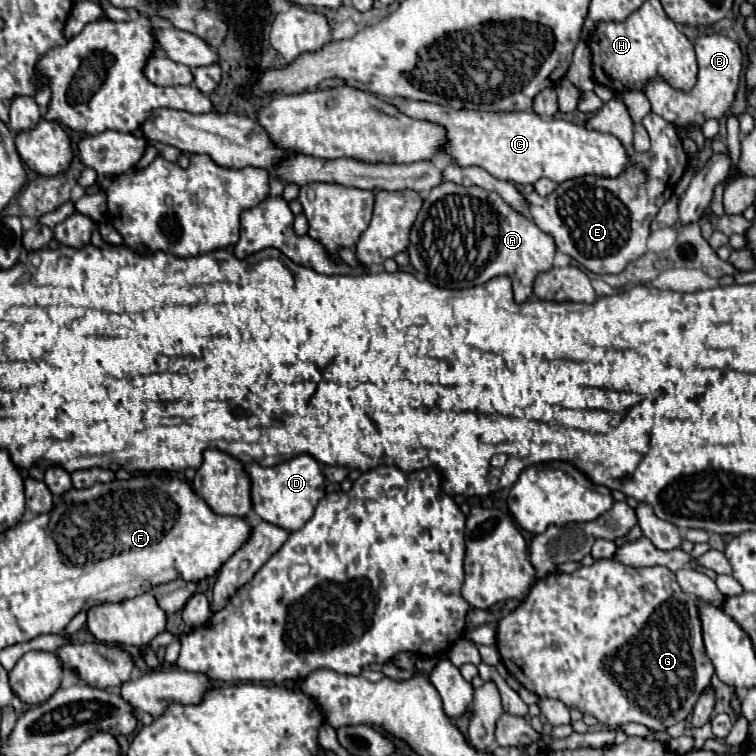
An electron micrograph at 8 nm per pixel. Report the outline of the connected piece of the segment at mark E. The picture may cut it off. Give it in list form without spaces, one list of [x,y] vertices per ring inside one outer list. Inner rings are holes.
[[[610,99],[608,103],[604,103],[604,107],[586,123],[588,129],[596,129],[596,131],[602,131],[602,133],[612,133],[616,135],[622,145],[626,147],[630,159],[632,159],[632,165],[618,177],[618,179],[602,179],[602,177],[580,177],[580,179],[570,179],[570,181],[564,181],[560,183],[554,193],[546,195],[546,197],[540,197],[536,191],[532,193],[522,193],[524,199],[528,201],[528,213],[530,213],[530,219],[546,233],[550,233],[556,241],[556,247],[558,251],[566,253],[570,259],[578,261],[582,267],[586,267],[588,271],[592,273],[598,273],[598,275],[608,275],[608,273],[622,273],[624,267],[638,259],[640,255],[646,253],[646,239],[650,235],[650,221],[652,217],[660,211],[660,207],[672,197],[672,189],[674,189],[674,183],[680,181],[682,173],[686,171],[688,167],[688,155],[684,153],[682,149],[682,143],[678,139],[676,143],[676,127],[668,121],[664,121],[660,115],[656,113],[648,113],[644,119],[642,119],[642,125],[646,127],[648,131],[648,137],[650,137],[650,149],[646,153],[638,153],[632,145],[632,137],[634,137],[634,121],[628,113],[628,107],[622,103],[622,101],[616,101],[616,99]]]

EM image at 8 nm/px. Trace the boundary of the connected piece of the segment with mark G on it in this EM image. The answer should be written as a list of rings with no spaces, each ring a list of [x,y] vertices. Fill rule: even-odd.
[[[602,559],[590,567],[580,567],[574,573],[550,573],[546,579],[536,581],[526,595],[526,599],[506,617],[500,619],[496,627],[496,649],[500,651],[502,663],[512,677],[516,677],[528,691],[536,693],[538,697],[552,697],[564,701],[568,707],[576,707],[582,713],[594,715],[600,723],[608,725],[624,725],[624,723],[640,723],[648,729],[668,729],[678,721],[684,721],[690,713],[702,691],[708,687],[710,677],[714,675],[714,665],[706,665],[706,651],[702,641],[702,623],[700,623],[700,607],[696,601],[684,593],[676,581],[676,575],[666,567],[626,567],[616,559]]]

